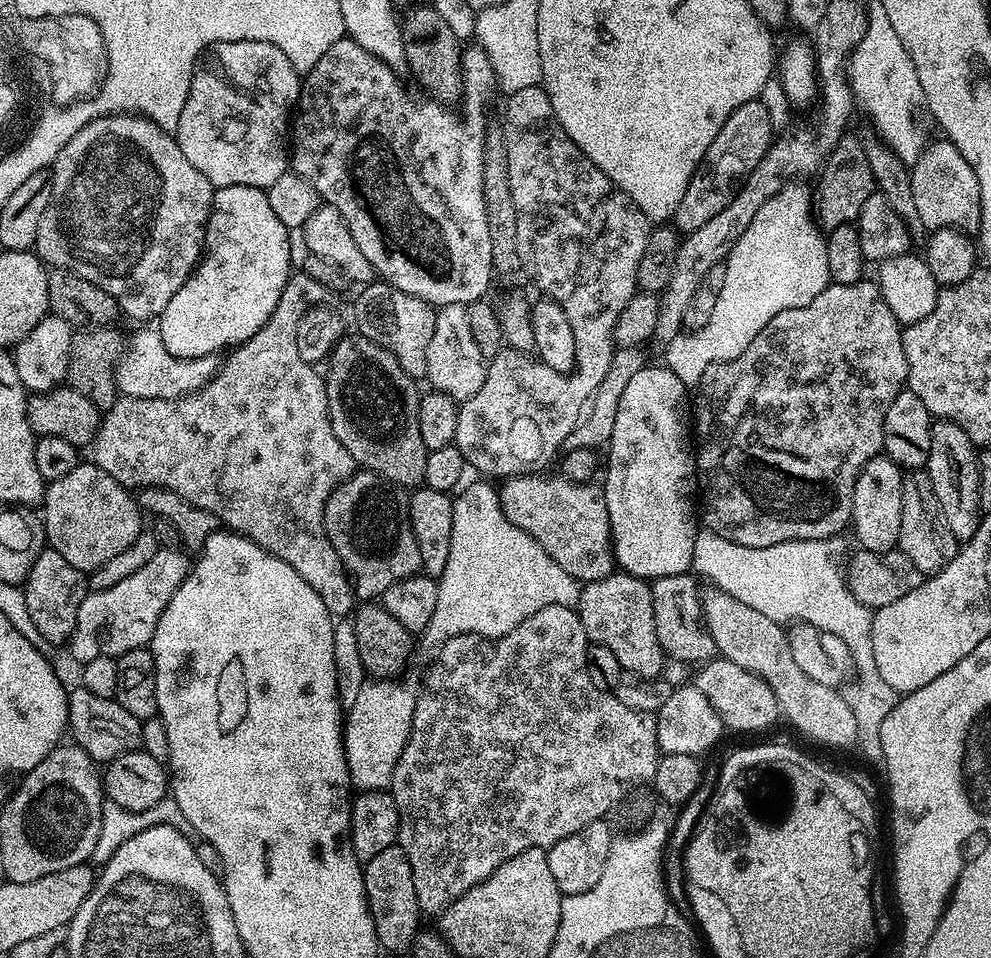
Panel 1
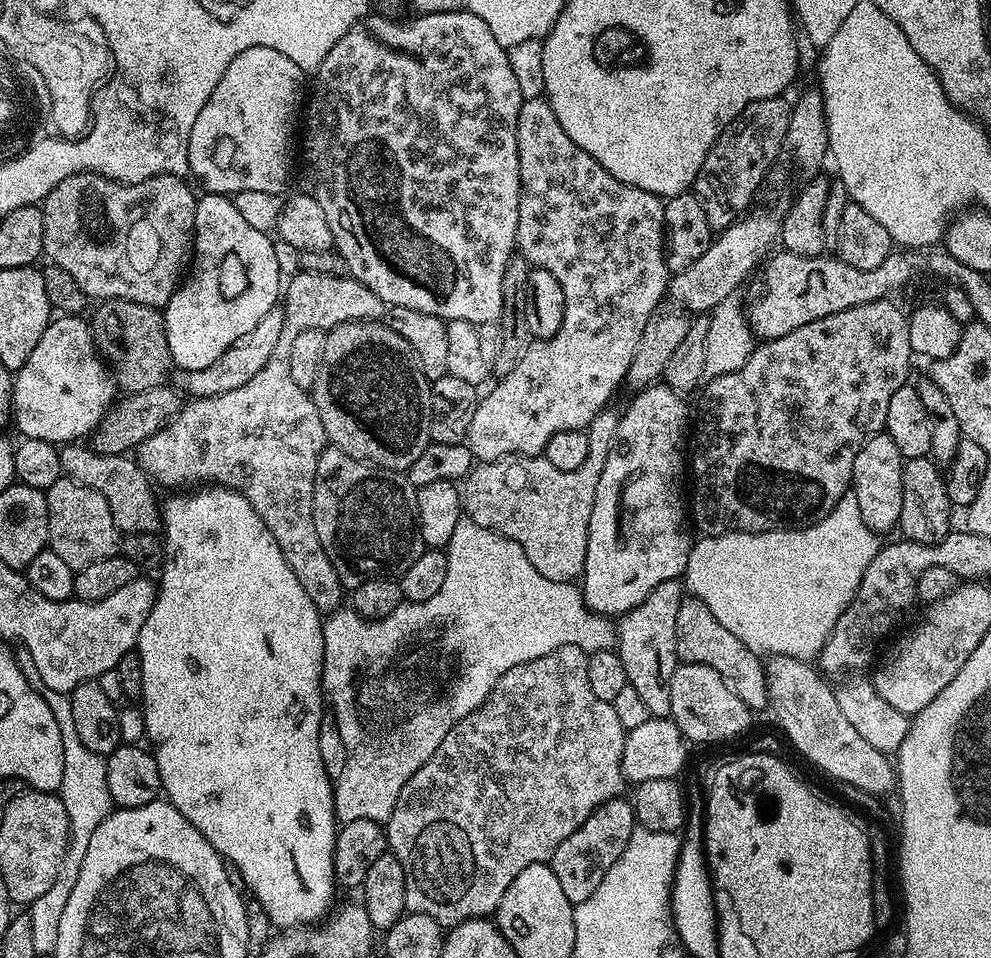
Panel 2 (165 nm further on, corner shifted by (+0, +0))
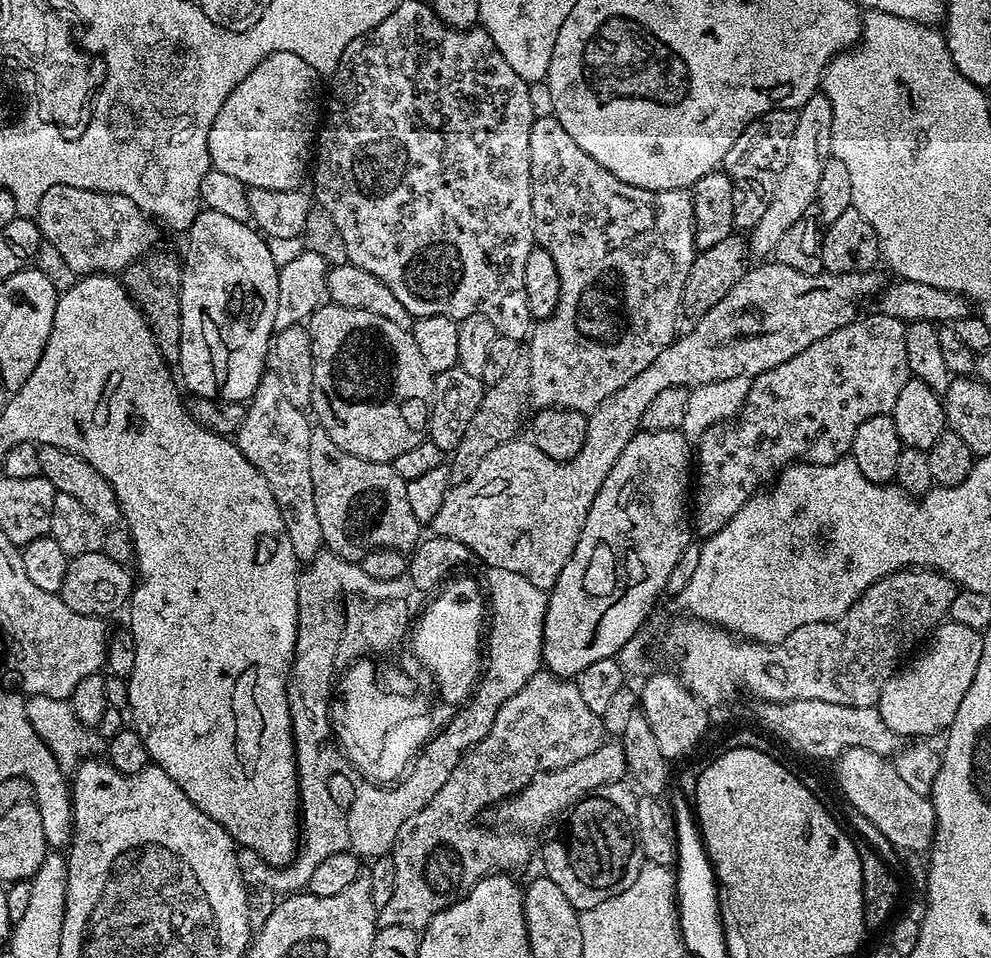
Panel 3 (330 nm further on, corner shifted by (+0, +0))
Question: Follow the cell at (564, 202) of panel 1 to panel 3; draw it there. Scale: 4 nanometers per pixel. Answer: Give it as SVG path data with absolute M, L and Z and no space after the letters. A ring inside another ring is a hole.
M554 115L535 117L530 126L530 186L532 187L532 197L530 206L532 207L532 225L534 226L534 238L539 247L554 258L554 266L558 266L558 278L560 279L560 297L558 306L550 318L539 321L530 333L530 339L526 344L526 352L530 358L530 390L532 391L530 400L533 405L540 408L573 408L579 412L588 414L593 408L597 408L603 400L610 394L614 394L626 382L630 382L662 350L666 345L672 343L678 335L678 317L680 314L680 295L686 284L686 274L690 274L690 266L694 262L698 251L694 236L692 234L692 222L694 220L694 208L692 206L692 193L684 188L671 188L670 190L646 190L645 188L635 188L610 174L590 154L586 154L578 146L566 130L558 122Z

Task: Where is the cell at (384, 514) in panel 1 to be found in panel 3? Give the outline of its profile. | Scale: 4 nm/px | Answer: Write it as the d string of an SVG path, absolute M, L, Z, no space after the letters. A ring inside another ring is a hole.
M319 426L313 427L310 434L310 478L314 486L314 510L318 514L318 526L322 526L324 548L338 558L359 562L365 554L377 550L408 554L421 539L422 525L418 518L414 518L414 510L410 510L410 502L406 499L408 481L394 474L391 463L375 464L346 454Z

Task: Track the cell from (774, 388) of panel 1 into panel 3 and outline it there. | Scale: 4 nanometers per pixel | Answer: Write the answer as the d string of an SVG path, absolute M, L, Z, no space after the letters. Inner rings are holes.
M879 314L863 316L806 346L802 354L794 354L794 358L755 377L739 416L731 422L710 426L698 437L700 461L694 464L694 499L690 504L690 528L695 535L697 532L700 538L707 538L718 534L750 497L788 465L829 464L845 459L851 453L858 426L862 426L866 418L892 413L898 393L910 379L906 362L906 324L898 318Z

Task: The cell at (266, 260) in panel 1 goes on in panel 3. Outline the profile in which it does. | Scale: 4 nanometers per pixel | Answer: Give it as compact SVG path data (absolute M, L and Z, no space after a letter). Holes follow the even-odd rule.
M209 208L197 214L186 232L189 235L188 249L182 255L180 274L182 338L178 361L179 379L185 389L189 388L192 396L251 401L270 360L275 307L278 306L278 261L268 249L269 241L251 223L234 222L234 218L226 218L226 214L218 214Z

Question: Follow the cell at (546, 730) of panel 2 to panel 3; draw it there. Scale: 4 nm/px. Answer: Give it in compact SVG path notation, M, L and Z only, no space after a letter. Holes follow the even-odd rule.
M547 670L535 672L518 694L502 702L490 730L465 752L458 766L454 766L454 774L450 774L446 786L430 798L424 809L407 818L398 830L396 844L390 853L394 862L394 894L390 902L378 910L379 927L406 926L423 930L443 908L449 908L453 900L466 895L483 876L489 873L516 874L519 868L526 867L532 856L532 844L524 837L527 835L516 830L491 832L472 819L487 804L495 806L509 796L515 796L539 772L553 772L555 768L578 762L578 758L586 758L586 754L594 754L605 740L604 721L582 702L575 679L556 676Z

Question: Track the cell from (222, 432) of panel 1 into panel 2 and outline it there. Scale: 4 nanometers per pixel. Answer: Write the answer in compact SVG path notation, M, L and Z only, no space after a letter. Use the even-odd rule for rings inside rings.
M303 270L297 272L289 284L287 281L282 292L282 332L266 366L236 390L185 403L172 421L162 425L138 445L138 463L145 476L157 485L169 484L172 490L183 489L180 488L183 484L192 484L188 486L233 488L242 494L242 498L254 506L262 522L266 522L268 532L274 534L274 542L278 542L290 570L294 570L298 582L302 582L302 590L310 594L310 602L314 602L320 613L331 614L341 607L342 585L326 550L322 550L322 542L318 542L318 530L314 530L314 478L329 438L324 433L322 418L318 418L318 410L311 395L298 386L298 382L294 382L294 377L290 375L290 346L294 338L302 334L302 330L337 328L351 320L379 321L385 315L386 305L382 298L378 298L378 294L374 294L374 290L370 290L370 286L358 282L353 276Z

